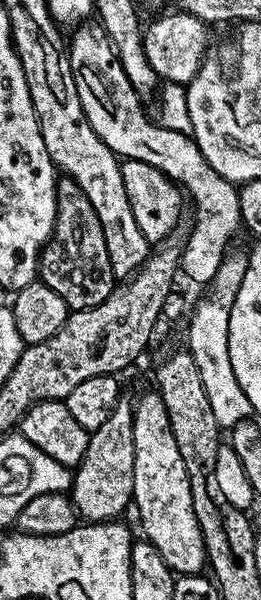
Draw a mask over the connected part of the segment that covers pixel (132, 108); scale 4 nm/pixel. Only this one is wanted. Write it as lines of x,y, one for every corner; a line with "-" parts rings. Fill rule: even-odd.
84,22
75,32
76,37
67,41
66,51
70,58
70,70
74,74
74,86
78,86
78,102
82,102
82,110
94,134
98,134
98,138
102,138
102,142
106,142
108,149
117,157
146,162
154,166
154,170
162,170
166,178
180,185
190,200
192,195
196,203
192,212
196,225
192,233
187,233
184,250
180,254
179,271
196,284
211,285
220,275
228,242
242,228
240,188
231,180
222,178
222,174
206,162
202,150
198,150
189,133
169,132
144,113
140,105
141,93
136,92
130,78
126,78
126,70
122,70
122,62
117,58
116,48
103,24

